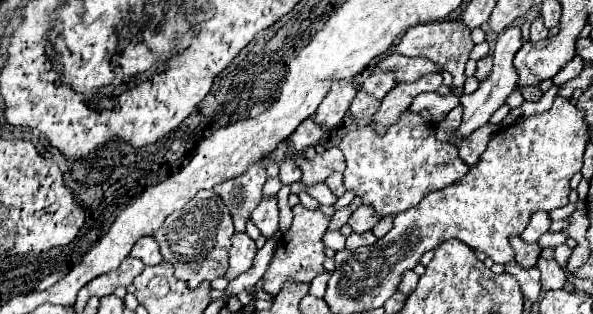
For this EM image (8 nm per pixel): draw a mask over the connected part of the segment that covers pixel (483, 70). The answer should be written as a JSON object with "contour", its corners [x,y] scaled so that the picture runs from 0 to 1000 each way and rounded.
{"contour":[[[818,178],[804,197],[801,242],[806,255],[816,255],[826,239],[828,217],[831,217],[831,185]]]}

